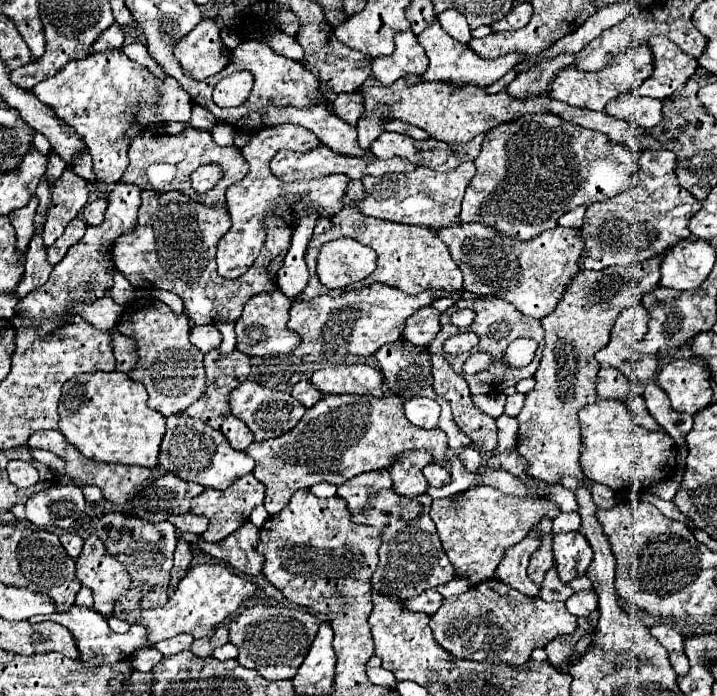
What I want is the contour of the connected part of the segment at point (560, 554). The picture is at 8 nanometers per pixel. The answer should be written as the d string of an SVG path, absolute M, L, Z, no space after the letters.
M581 531L553 535L553 553L559 579L563 583L571 581L577 575L583 575L593 559L593 551Z

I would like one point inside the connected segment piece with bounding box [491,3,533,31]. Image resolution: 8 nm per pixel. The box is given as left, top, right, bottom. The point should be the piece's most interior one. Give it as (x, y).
(519, 16)

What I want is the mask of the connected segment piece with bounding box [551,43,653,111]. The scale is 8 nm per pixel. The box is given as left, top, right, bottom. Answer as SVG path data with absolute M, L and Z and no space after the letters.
M635 43L633 47L629 47L625 53L617 55L605 69L601 69L597 73L583 73L583 71L577 71L575 67L561 69L551 83L551 97L557 99L557 101L565 101L571 107L603 111L603 107L611 99L619 97L621 93L633 91L651 73L653 73L653 57L651 57L651 51L649 51L647 43Z

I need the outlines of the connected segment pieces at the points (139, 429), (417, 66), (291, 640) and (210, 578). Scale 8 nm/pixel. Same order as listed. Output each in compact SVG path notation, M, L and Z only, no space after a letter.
M99 371L99 373L93 373L89 381L85 383L79 383L77 379L69 379L63 385L63 395L59 401L59 431L87 459L105 461L105 463L121 463L121 465L155 467L157 457L159 457L159 445L165 433L165 417L159 411L153 411L147 407L145 387L133 381L127 373L119 373L119 371L101 373Z
M401 31L395 35L395 51L387 57L373 59L371 73L381 85L391 85L405 75L421 75L429 65L423 47L413 31Z
M269 601L245 607L239 615L235 615L229 623L229 641L239 649L239 657L237 661L243 667L255 669L259 671L259 675L263 675L265 679L293 679L297 669L301 667L303 659L307 657L307 651L317 635L317 629L321 625L321 619L313 613L307 611L297 611L297 609L289 609L289 607L273 607Z
M197 565L187 571L179 581L175 593L161 609L143 611L143 625L147 627L151 643L175 637L179 633L191 633L195 639L211 635L227 617L235 615L243 601L255 597L255 585L235 575L225 565Z

